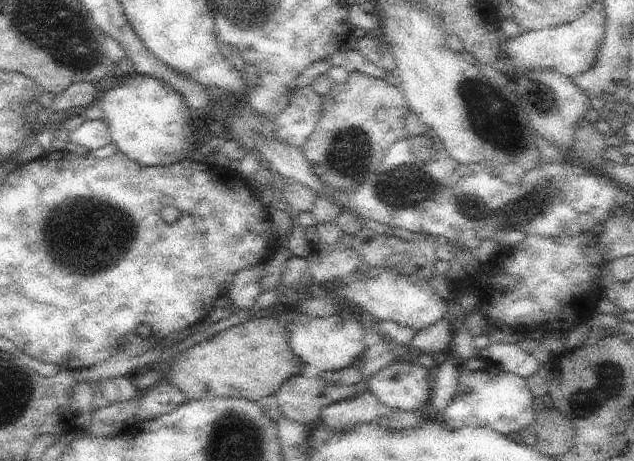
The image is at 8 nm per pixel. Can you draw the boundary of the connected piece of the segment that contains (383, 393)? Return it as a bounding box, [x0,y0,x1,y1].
[368,359,433,411]

